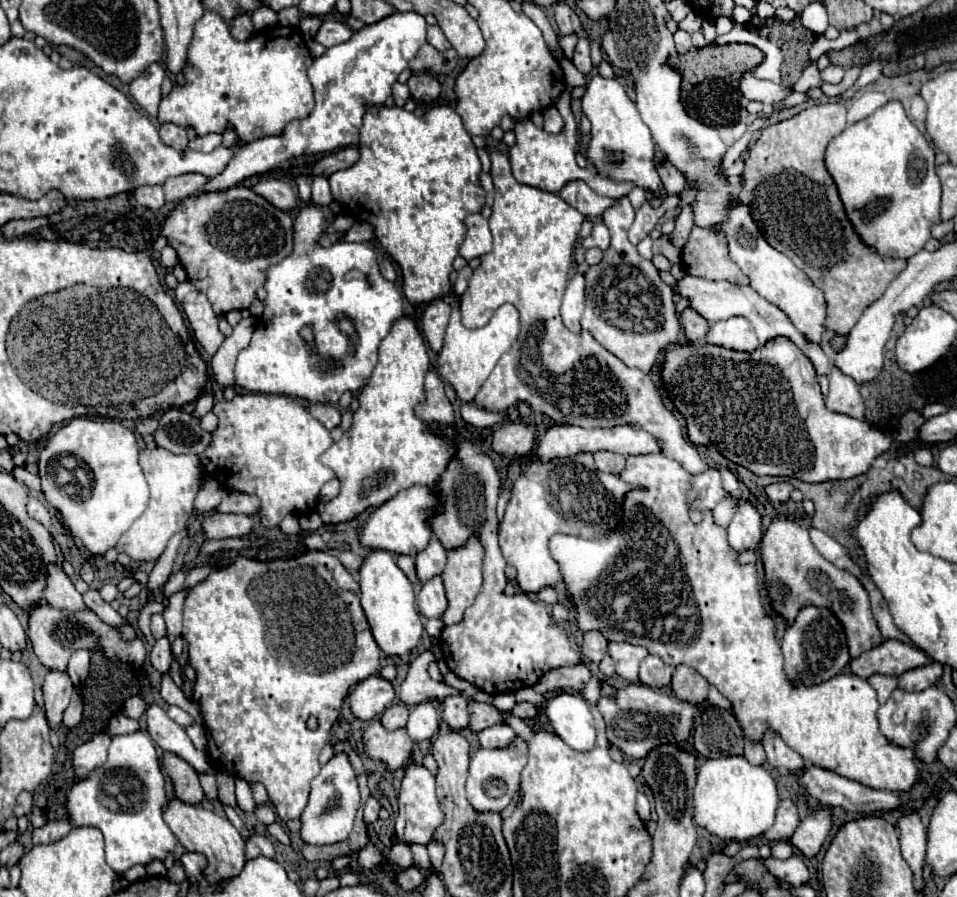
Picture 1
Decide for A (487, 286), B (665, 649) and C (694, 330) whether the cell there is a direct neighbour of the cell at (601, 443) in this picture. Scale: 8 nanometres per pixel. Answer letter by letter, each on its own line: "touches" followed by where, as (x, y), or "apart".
A: touches (615, 426)
B: touches (642, 454)
C: apart

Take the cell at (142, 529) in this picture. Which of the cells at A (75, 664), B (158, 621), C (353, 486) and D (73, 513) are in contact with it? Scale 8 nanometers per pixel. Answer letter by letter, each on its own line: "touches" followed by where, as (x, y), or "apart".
A: apart
B: apart
C: touches (325, 464)
D: touches (147, 502)

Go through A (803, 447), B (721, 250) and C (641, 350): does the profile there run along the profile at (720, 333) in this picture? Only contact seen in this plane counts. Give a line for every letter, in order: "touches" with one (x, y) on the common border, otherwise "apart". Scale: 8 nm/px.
A: touches (730, 348)
B: apart
C: apart

